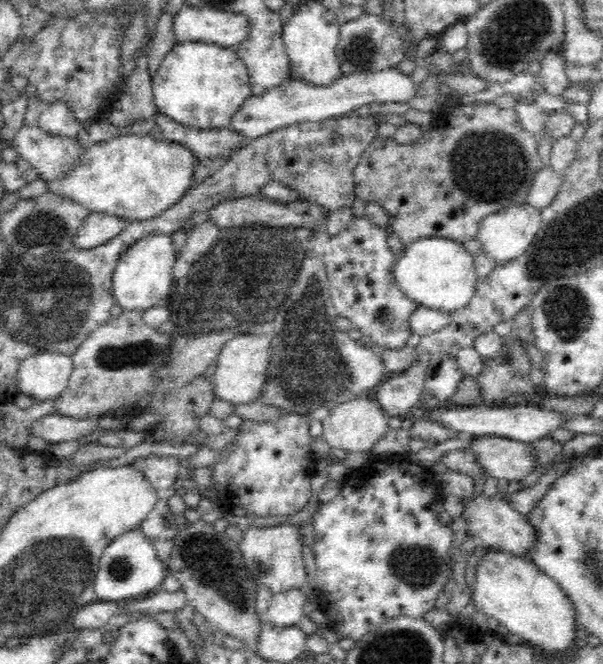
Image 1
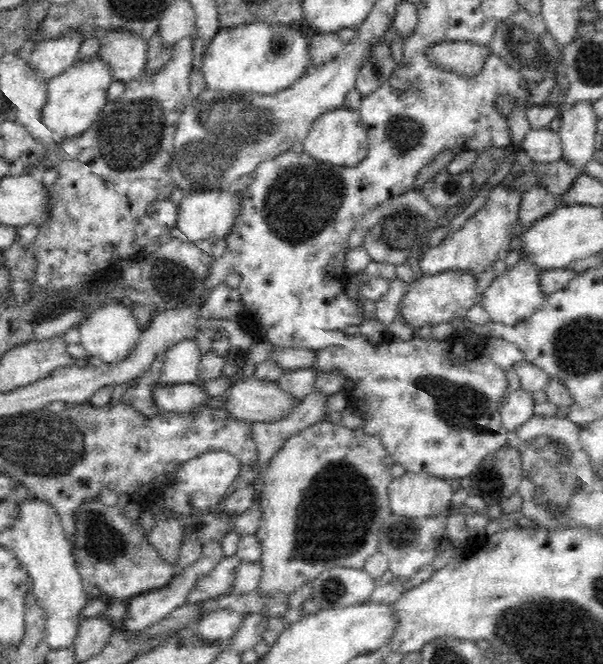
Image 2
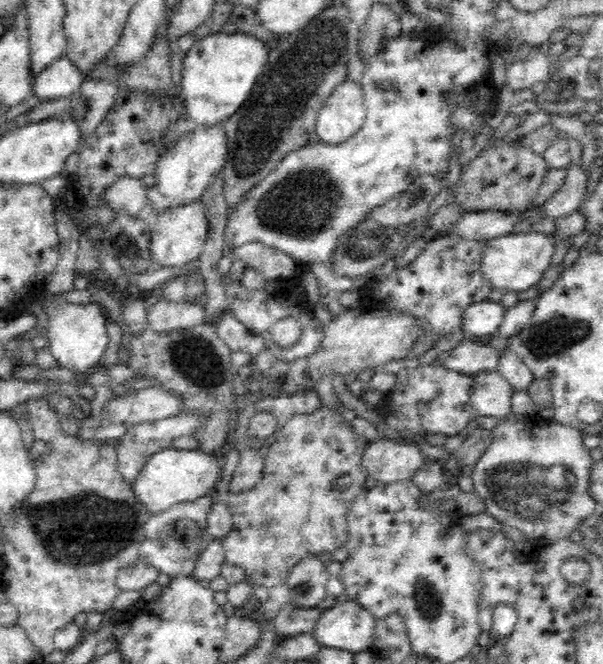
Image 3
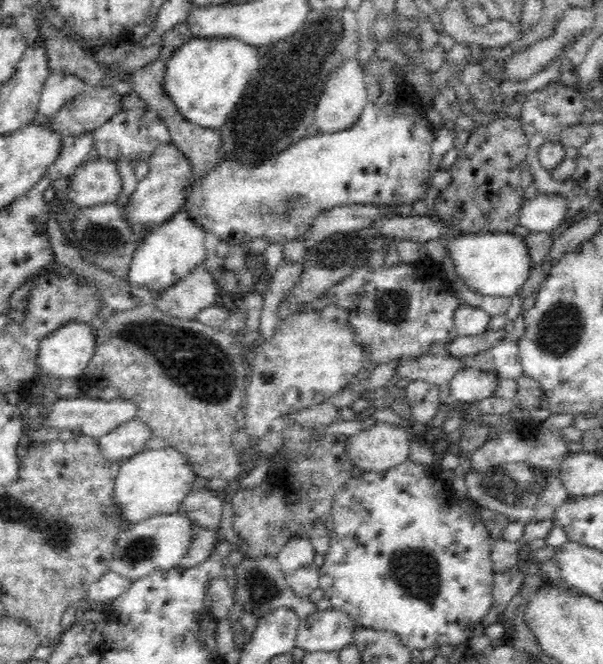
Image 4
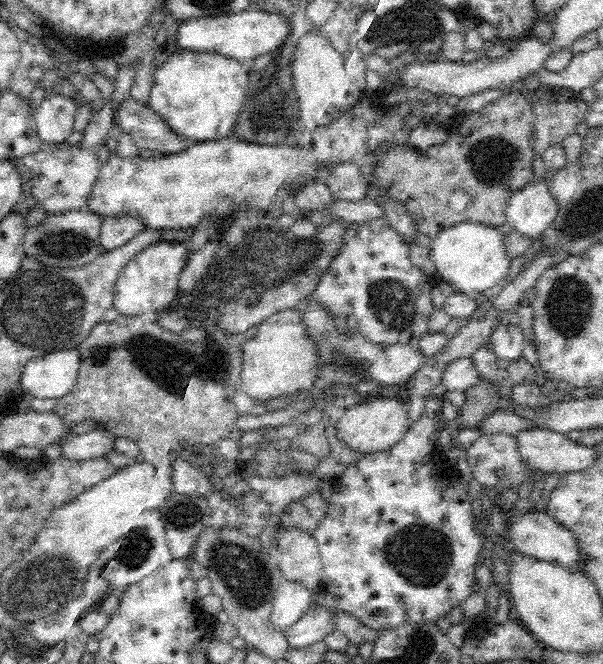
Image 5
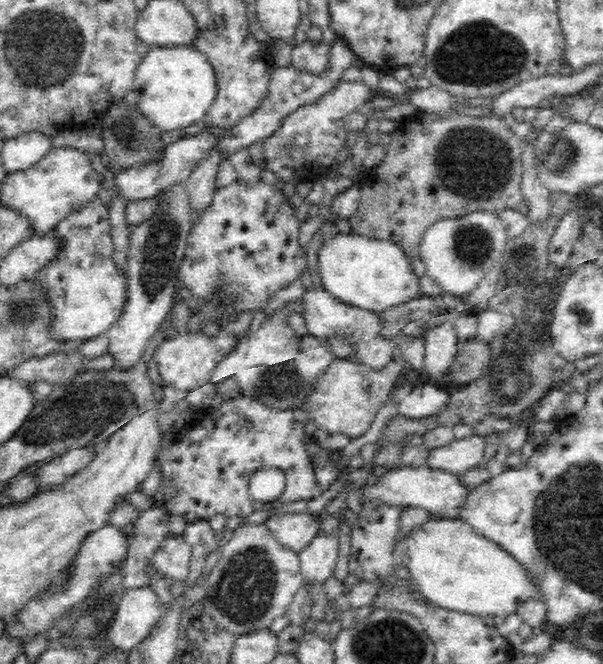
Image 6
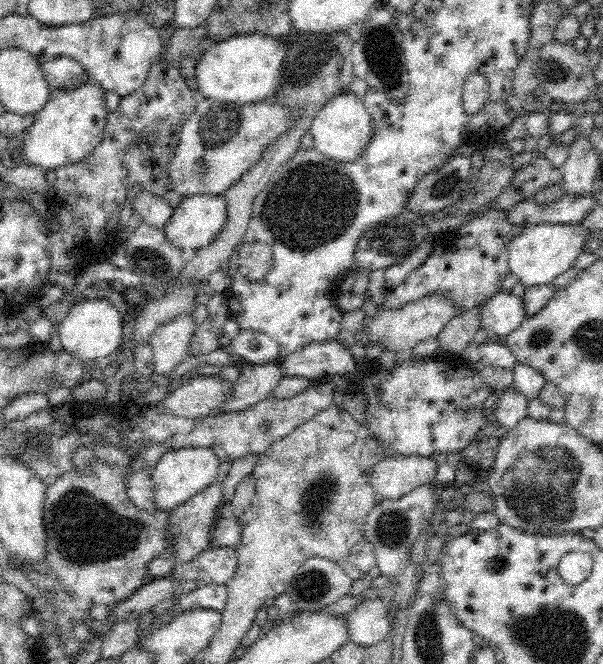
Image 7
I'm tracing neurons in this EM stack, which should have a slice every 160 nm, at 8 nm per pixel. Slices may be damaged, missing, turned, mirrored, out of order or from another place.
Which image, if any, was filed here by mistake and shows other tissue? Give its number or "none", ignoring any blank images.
none

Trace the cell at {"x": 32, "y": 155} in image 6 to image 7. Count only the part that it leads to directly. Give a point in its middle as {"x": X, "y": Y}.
{"x": 59, "y": 71}

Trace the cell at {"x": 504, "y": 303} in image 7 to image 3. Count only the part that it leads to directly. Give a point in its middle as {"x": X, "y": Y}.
{"x": 481, "y": 319}

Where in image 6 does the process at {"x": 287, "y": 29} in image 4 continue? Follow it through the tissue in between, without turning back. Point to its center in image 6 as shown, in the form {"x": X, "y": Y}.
{"x": 165, "y": 22}

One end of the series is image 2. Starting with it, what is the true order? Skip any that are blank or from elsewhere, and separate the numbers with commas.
2, 7, 3, 4, 5, 1, 6

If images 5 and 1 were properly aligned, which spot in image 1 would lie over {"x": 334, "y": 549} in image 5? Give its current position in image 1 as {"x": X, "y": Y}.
{"x": 328, "y": 560}

